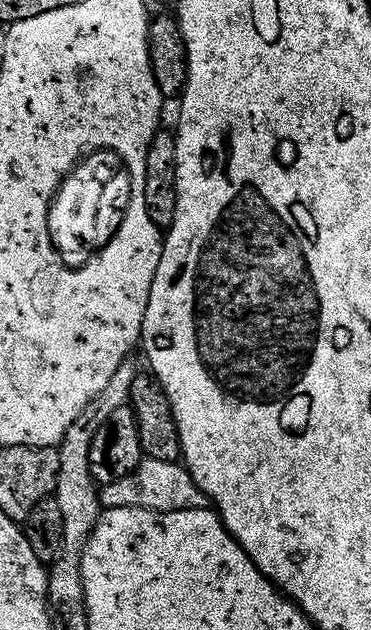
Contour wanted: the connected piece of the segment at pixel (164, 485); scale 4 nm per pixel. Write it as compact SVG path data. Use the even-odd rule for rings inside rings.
M160 455L148 456L140 460L138 467L134 467L130 475L122 475L122 479L114 479L114 483L99 486L100 503L104 509L142 507L165 513L183 509L203 509L209 504L208 496L200 490L198 483L194 483L194 479L179 460L167 461L164 457L156 457Z

